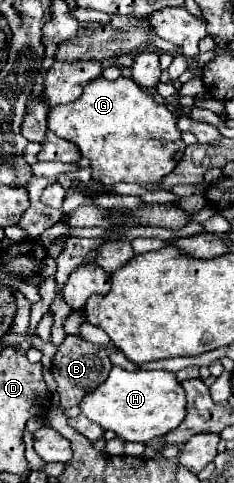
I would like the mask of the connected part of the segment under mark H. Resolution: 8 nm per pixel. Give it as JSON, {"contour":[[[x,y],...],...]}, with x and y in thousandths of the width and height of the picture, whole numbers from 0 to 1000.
{"contour":[[[487,756],[462,785],[368,814],[342,830],[342,851],[385,872],[410,872],[444,888],[479,888],[504,905],[538,913],[632,917],[658,905],[709,901],[752,888],[786,867],[786,805],[752,793],[752,776],[726,768],[581,768],[547,772]]]}

